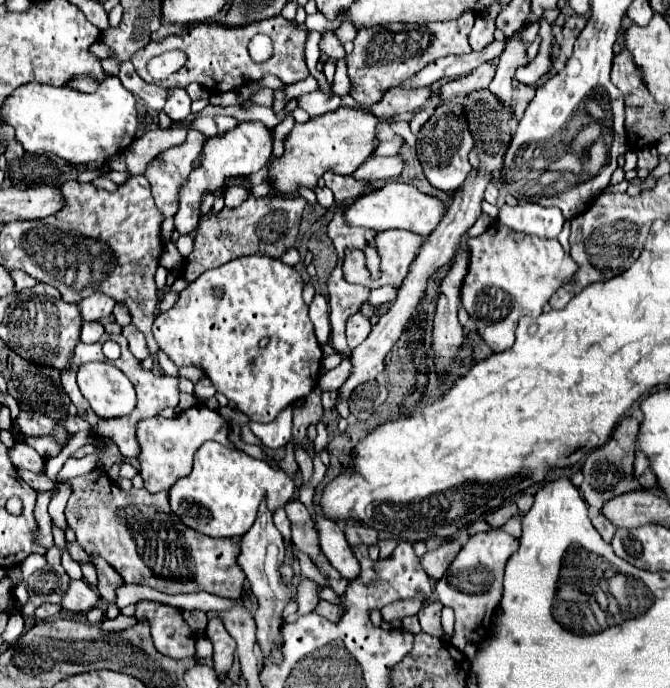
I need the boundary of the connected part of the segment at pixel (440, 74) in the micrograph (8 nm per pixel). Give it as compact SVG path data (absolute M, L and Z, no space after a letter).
M493 41L483 51L473 51L469 55L441 57L441 59L429 63L425 69L421 69L417 75L409 77L409 81L399 83L397 87L427 87L427 85L431 85L431 83L435 83L439 79L447 81L447 79L457 79L457 77L469 75L481 63L487 63L493 57L501 55L503 49L505 49L505 41Z

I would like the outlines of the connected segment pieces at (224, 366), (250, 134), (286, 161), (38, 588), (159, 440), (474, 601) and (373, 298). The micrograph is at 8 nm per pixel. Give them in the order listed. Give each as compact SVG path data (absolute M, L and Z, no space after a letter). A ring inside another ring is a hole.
M249 255L245 259L235 259L233 263L225 263L221 267L215 267L213 271L205 271L199 279L195 279L193 283L189 283L181 293L179 293L179 299L177 303L165 311L165 313L159 313L155 323L153 323L153 337L159 345L159 349L177 365L177 367L199 367L209 379L211 383L215 385L217 393L223 393L229 401L233 401L237 405L239 411L243 411L249 419L257 421L257 423L271 423L285 407L293 405L295 401L307 397L315 387L317 387L317 379L319 379L319 373L321 373L321 359L323 359L323 351L321 351L321 345L317 343L315 339L315 333L313 333L313 323L307 315L307 305L301 297L303 293L303 287L305 287L305 281L301 279L301 275L297 273L295 267L291 265L285 265L281 263L279 259L269 259L269 257L261 257L261 255ZM263 337L269 337L269 345L265 349L259 347L259 341Z
M241 121L235 129L227 133L207 137L201 151L201 165L195 167L189 179L179 187L179 195L177 195L179 209L175 215L175 229L179 233L191 233L201 219L199 207L205 193L215 193L215 189L219 189L227 177L249 175L259 171L271 159L271 153L273 153L273 137L271 131L261 121Z
M339 107L333 113L313 117L307 123L297 123L285 139L285 151L281 157L273 157L269 169L271 195L295 195L301 187L313 189L325 171L339 175L351 175L375 149L375 125L377 117L367 111Z
M45 565L29 577L29 603L23 607L25 615L33 615L43 603L59 603L65 587L69 587L71 577L61 565Z
M197 403L195 407L179 413L173 419L165 419L165 417L151 417L151 419L143 419L137 425L137 441L141 445L141 453L139 453L139 463L141 463L141 475L145 479L145 489L151 493L169 489L179 477L185 477L191 473L191 465L193 465L193 455L197 453L197 449L205 443L205 441L217 441L221 445L233 445L233 441L229 439L229 425L227 421L213 409L209 409L203 403Z
M477 533L467 541L467 545L463 545L447 573L435 583L439 601L455 611L455 633L451 637L451 643L459 651L463 651L467 643L481 641L479 633L485 635L485 627L491 627L493 613L503 593L503 569L509 557L517 551L517 547L519 541L507 533Z
M391 285L379 287L379 289L371 289L369 293L369 305L371 307L381 307L385 303L393 303L393 299L397 297L397 289Z

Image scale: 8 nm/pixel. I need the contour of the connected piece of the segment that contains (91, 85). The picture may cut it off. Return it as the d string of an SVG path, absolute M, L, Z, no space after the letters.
M77 77L77 79L71 79L67 85L73 87L73 89L79 89L79 91L85 91L85 93L93 93L93 91L99 87L99 83L97 83L95 79L89 79L89 77Z

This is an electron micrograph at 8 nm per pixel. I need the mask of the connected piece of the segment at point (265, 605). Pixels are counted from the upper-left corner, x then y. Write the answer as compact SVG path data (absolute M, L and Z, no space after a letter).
M261 503L257 519L253 523L253 527L241 537L239 541L239 555L237 555L237 565L245 571L249 583L251 583L251 593L259 603L259 609L255 611L255 623L257 623L257 641L263 649L263 655L273 653L275 659L279 659L279 629L283 625L281 621L281 611L283 607L291 601L291 591L283 585L281 581L281 573L279 567L283 565L285 559L285 545L283 545L283 535L279 533L279 529L273 523L273 513L269 511L269 507L265 507L265 503Z

